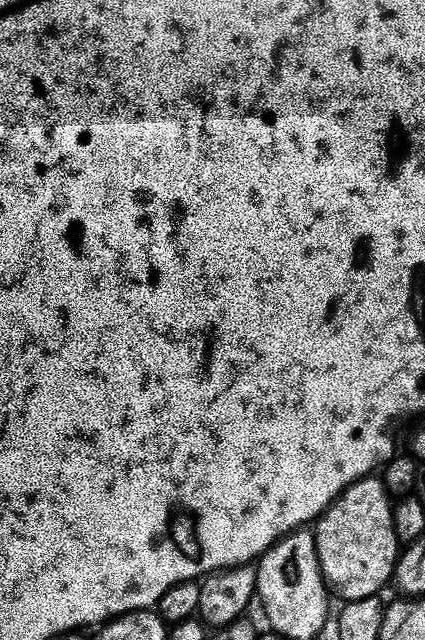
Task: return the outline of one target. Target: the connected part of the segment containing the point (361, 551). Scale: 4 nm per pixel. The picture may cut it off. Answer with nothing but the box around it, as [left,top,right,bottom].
[314,478,401,601]

